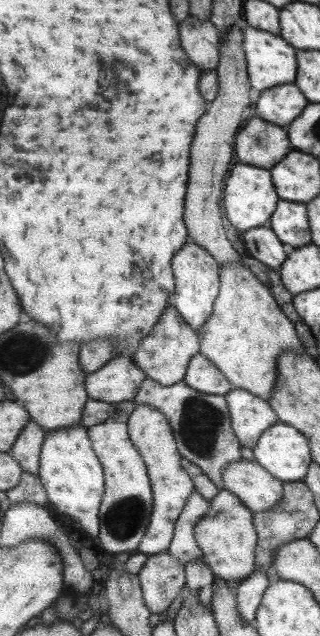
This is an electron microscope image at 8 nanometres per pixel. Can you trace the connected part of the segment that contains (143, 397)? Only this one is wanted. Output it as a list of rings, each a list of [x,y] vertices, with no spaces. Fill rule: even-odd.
[[[147,378],[141,383],[133,402],[136,406],[153,406],[163,412],[173,429],[179,454],[200,466],[219,489],[224,489],[225,468],[243,459],[240,453],[242,444],[233,430],[231,412],[224,396],[202,393],[184,381],[163,386]]]

